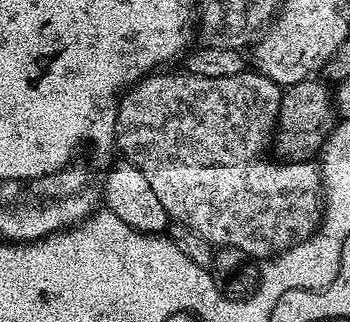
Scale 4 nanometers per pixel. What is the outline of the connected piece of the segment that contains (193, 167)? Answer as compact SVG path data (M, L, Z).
M161 70L156 74L146 76L144 80L133 85L121 97L117 106L117 143L115 148L120 155L121 152L125 155L122 157L128 163L137 167L139 174L143 174L143 178L147 178L151 190L155 193L155 198L159 198L163 210L167 210L170 221L182 229L189 229L196 236L202 236L217 248L243 250L243 254L254 258L262 258L261 256L276 258L287 249L311 238L321 227L323 215L323 181L320 167L313 162L282 162L280 159L277 161L269 157L269 144L271 148L281 118L282 85L271 82L271 78L262 76L256 70L246 70L231 78L203 78L199 74L191 74L188 70L169 71L173 70Z

